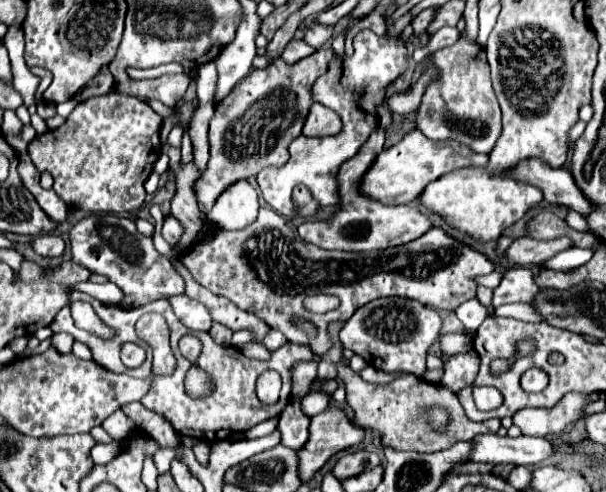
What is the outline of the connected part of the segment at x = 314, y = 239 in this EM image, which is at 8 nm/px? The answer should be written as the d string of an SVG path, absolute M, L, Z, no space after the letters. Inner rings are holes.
M377 127L371 137L363 143L359 153L345 161L337 173L337 185L341 189L341 209L333 213L331 219L321 221L321 219L307 219L299 225L299 235L323 249L341 249L341 251L381 251L389 247L397 247L403 243L409 243L423 235L427 229L431 229L431 221L411 205L401 205L401 207L387 207L381 203L375 203L373 199L367 199L357 193L357 183L363 177L363 171L373 163L375 155L383 151L385 143L385 133L383 127Z

